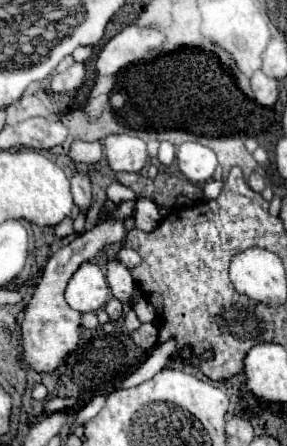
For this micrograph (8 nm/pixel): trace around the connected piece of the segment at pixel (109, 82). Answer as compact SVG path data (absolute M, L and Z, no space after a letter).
M97 70L96 81L91 90L92 94L94 94L94 96L92 96L92 98L90 98L90 100L93 100L95 97L97 97L101 94L109 94L115 85L117 75L118 74L112 74L112 76L100 76L100 74L98 74L98 70Z

